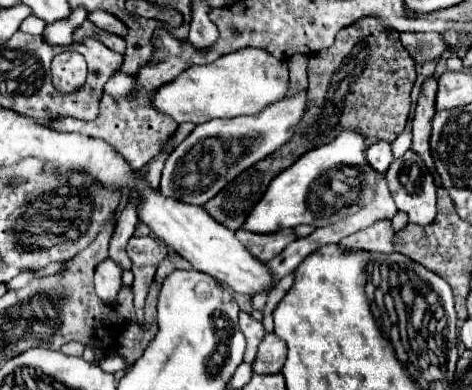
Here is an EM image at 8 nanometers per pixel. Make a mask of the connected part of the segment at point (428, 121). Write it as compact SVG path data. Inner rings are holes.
M426 79L422 85L422 93L420 99L416 103L416 111L414 111L414 119L412 119L412 131L414 131L414 139L412 139L412 151L426 163L426 167L430 169L436 187L442 185L442 179L438 177L436 169L434 169L434 161L430 157L430 147L428 147L428 139L430 139L430 129L432 129L432 117L436 113L436 79Z

